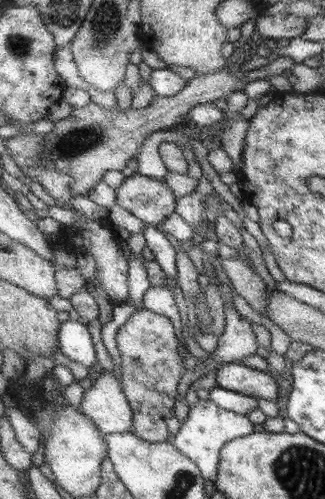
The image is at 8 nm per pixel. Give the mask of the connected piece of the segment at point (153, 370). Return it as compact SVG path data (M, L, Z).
M143 308L119 327L116 341L122 360L120 388L132 409L130 432L153 443L168 442L166 420L174 416L176 388L186 370L178 354L174 325L169 317Z

